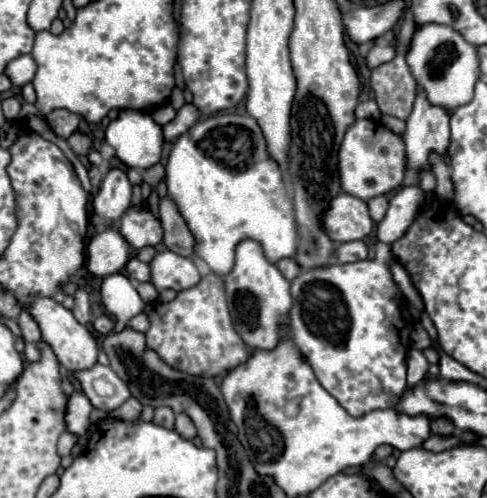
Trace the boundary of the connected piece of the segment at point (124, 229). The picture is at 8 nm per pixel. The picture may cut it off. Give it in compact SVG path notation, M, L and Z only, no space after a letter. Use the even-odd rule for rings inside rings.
M145 208L129 210L123 216L119 230L137 250L143 246L155 246L163 240L163 228L159 228L159 220Z

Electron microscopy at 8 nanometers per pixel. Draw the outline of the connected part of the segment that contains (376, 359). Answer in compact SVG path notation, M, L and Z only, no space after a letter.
M375 244L375 258L359 260L353 264L333 264L327 268L301 270L291 282L291 328L293 342L307 356L317 380L339 400L339 404L355 418L377 410L391 408L401 400L407 388L407 352L401 344L401 328L405 326L397 282L393 280L391 266L397 258L389 244Z

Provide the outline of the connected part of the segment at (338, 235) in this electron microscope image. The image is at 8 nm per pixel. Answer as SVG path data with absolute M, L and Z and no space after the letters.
M341 192L335 200L331 200L331 208L325 212L325 228L331 240L339 244L369 236L373 220L369 216L367 202Z

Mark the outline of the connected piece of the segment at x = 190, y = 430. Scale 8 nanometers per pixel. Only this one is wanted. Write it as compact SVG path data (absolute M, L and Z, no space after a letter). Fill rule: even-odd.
M177 414L175 416L175 430L187 440L195 440L195 436L197 436L195 424L191 422L191 418L187 414Z

